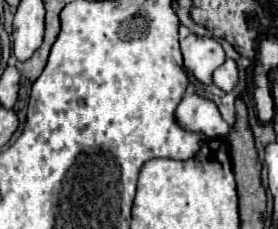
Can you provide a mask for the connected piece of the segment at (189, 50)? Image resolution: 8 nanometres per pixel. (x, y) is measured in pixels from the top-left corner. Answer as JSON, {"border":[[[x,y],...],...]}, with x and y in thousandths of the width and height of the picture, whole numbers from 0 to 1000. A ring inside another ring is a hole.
{"border":[[[676,153],[647,179],[647,214],[662,240],[662,310],[727,371],[763,362],[763,319],[813,258],[799,197],[763,162]]]}

